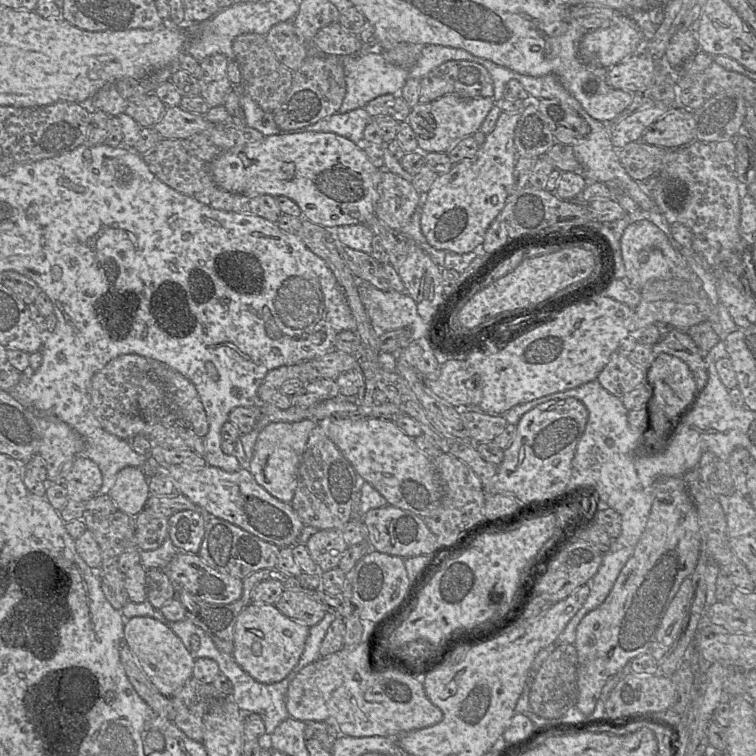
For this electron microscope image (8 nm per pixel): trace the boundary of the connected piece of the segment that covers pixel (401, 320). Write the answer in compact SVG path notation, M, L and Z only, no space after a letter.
M364 281L358 282L358 291L378 336L390 330L408 328L419 316L415 301L405 293L383 291Z

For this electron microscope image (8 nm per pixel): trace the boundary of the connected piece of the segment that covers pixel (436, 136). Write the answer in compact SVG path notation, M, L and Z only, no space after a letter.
M445 95L432 102L419 103L411 108L407 122L416 135L419 151L446 153L458 141L479 131L494 105L492 98L461 98Z

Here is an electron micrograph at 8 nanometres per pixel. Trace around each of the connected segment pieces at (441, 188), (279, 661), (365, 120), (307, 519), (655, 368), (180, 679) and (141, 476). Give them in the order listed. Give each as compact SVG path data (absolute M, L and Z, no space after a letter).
M501 112L495 128L471 158L464 159L444 174L439 174L430 190L422 197L420 227L427 243L435 249L464 254L484 241L486 232L515 189L514 169L520 156L514 145L514 129L519 113Z
M251 603L237 618L231 656L256 681L264 684L280 682L298 665L310 628L286 617L275 605Z
M357 108L345 113L333 114L295 131L333 132L362 145L365 142L364 129L373 118L364 108Z
M322 426L311 432L297 473L297 488L291 506L304 523L318 530L341 530L360 515L360 493L365 481L358 475L336 445L326 435Z
M666 353L656 356L647 371L647 382L652 388L649 402L663 409L670 425L692 406L698 395L694 376L687 364Z
M151 617L126 619L123 643L139 659L151 683L166 697L176 694L192 677L195 659L168 624Z
M124 467L116 476L108 495L123 512L136 516L146 507L151 494L148 475L138 467Z

